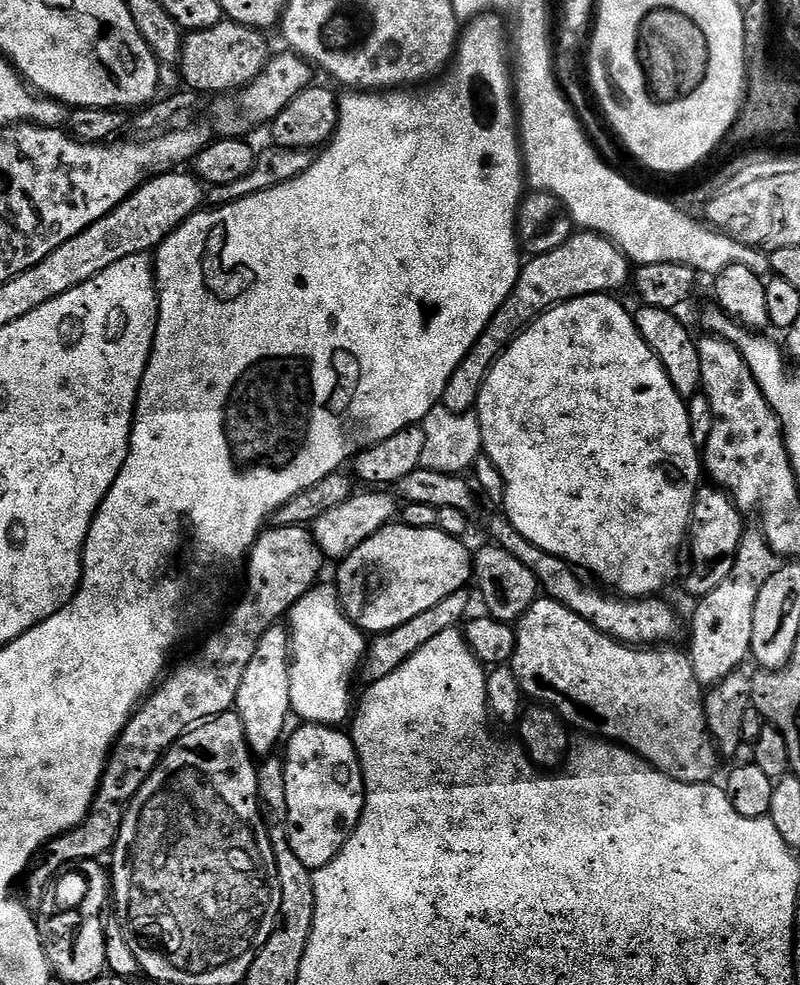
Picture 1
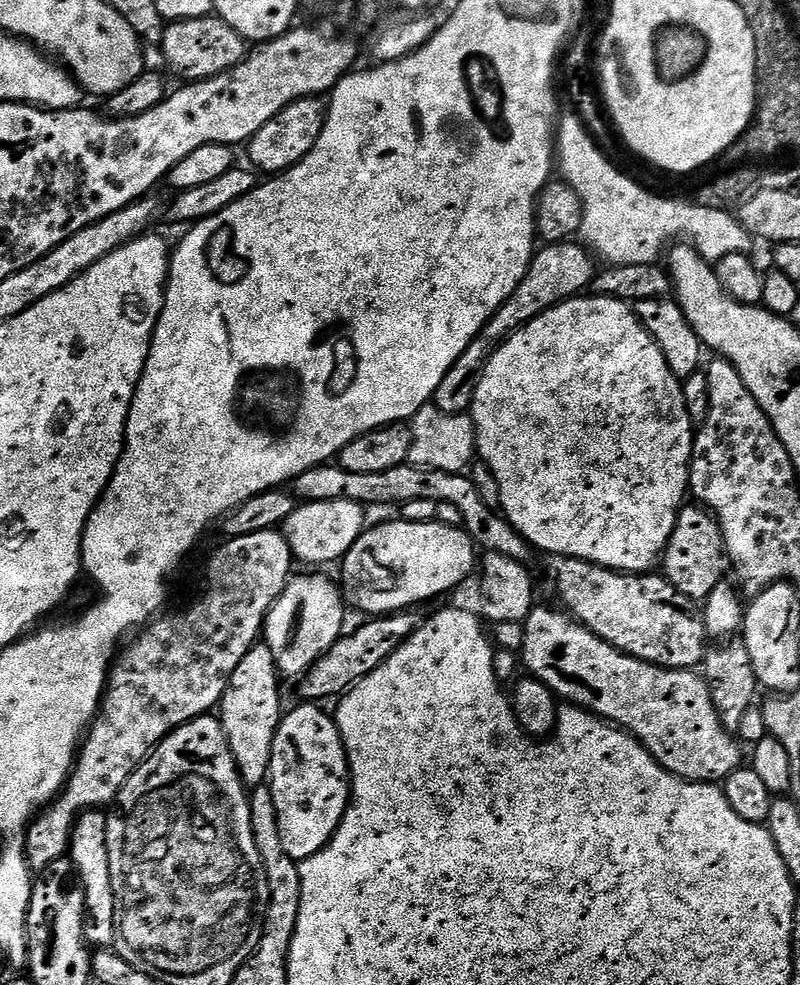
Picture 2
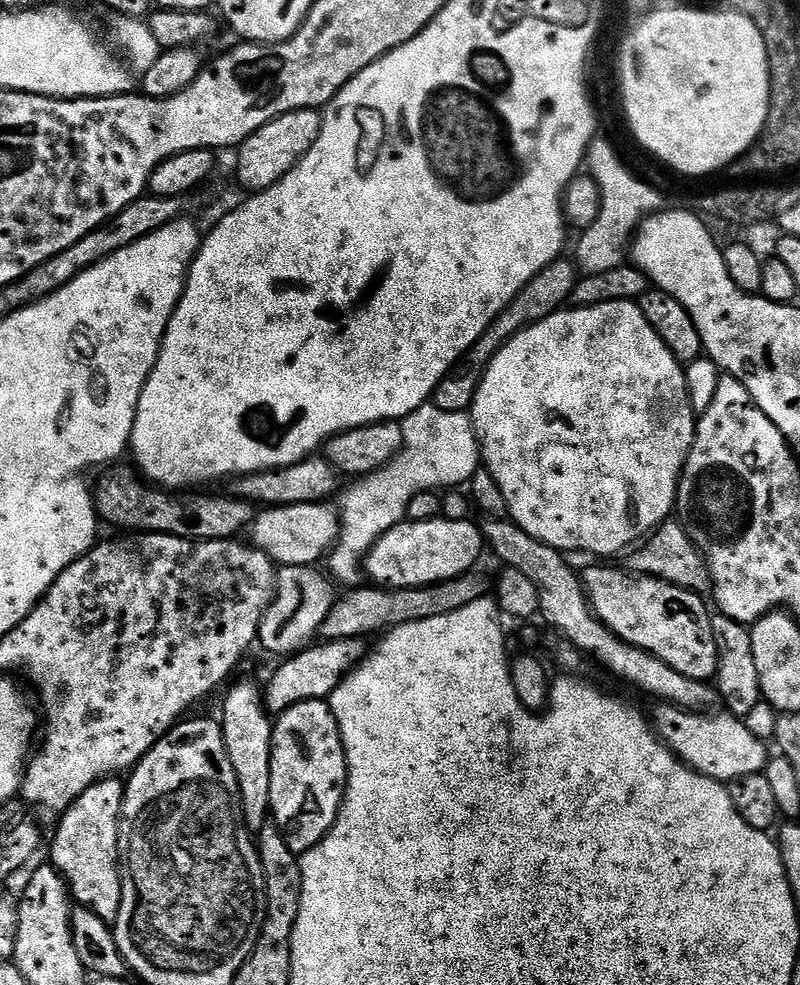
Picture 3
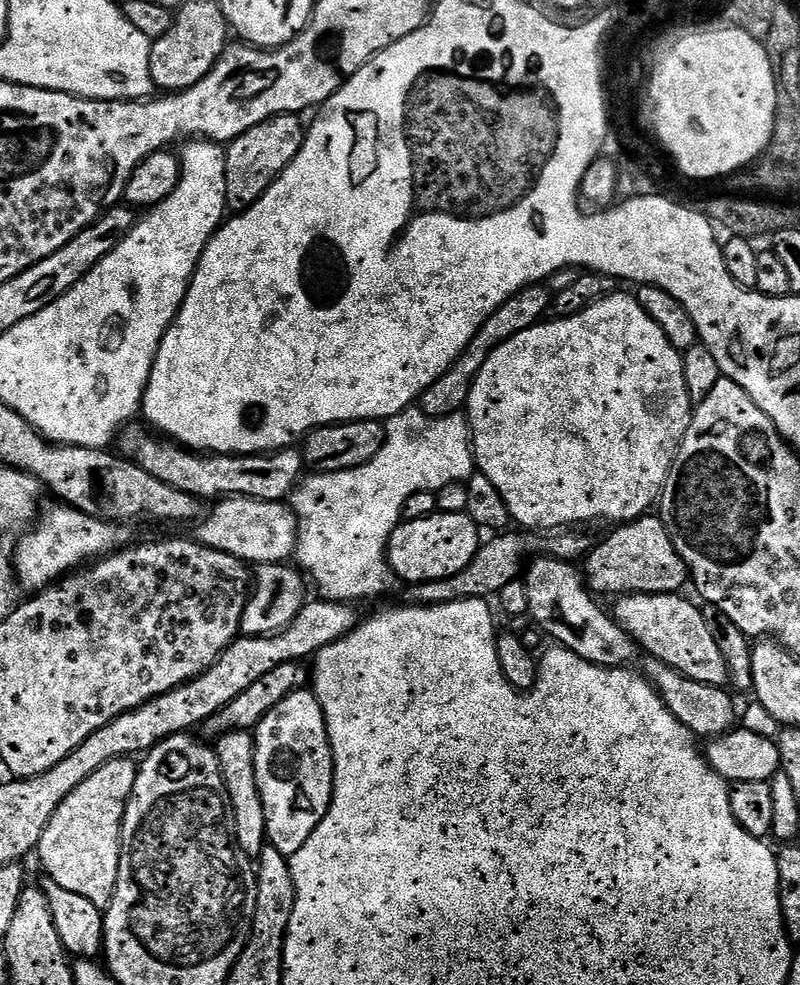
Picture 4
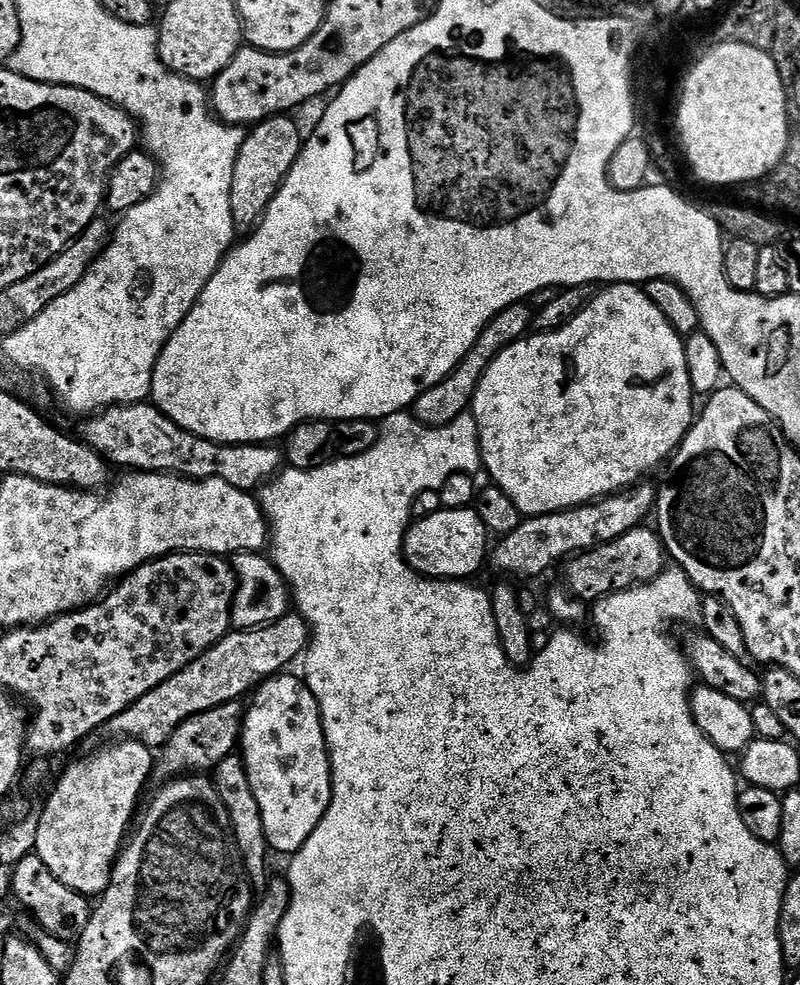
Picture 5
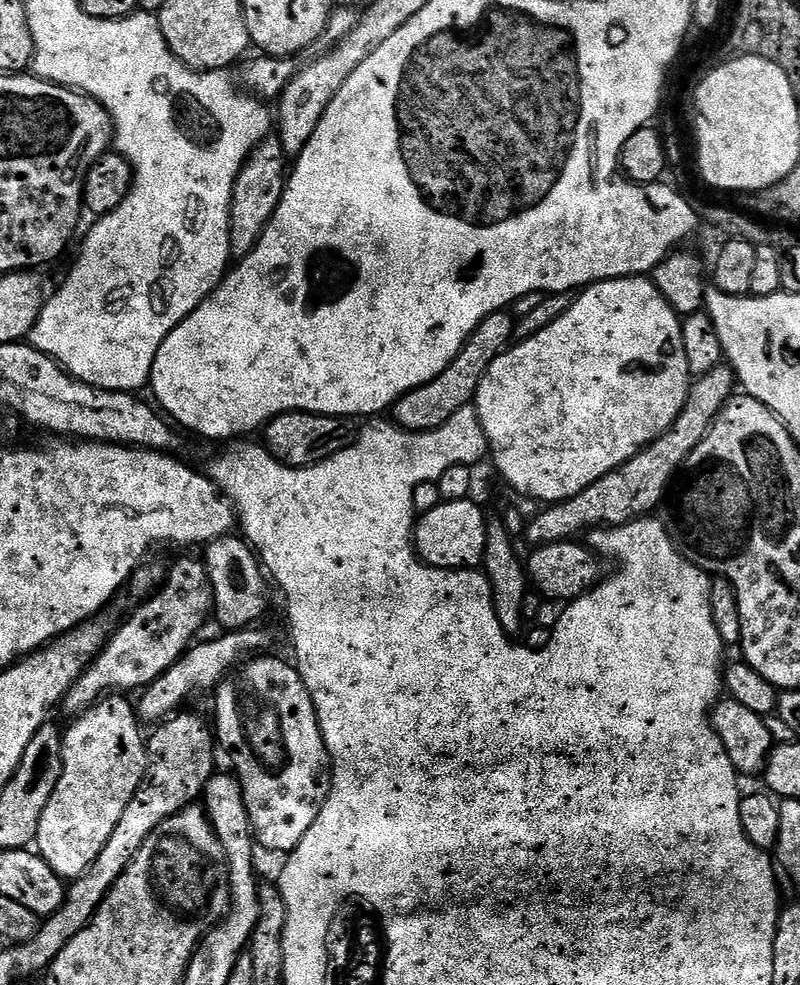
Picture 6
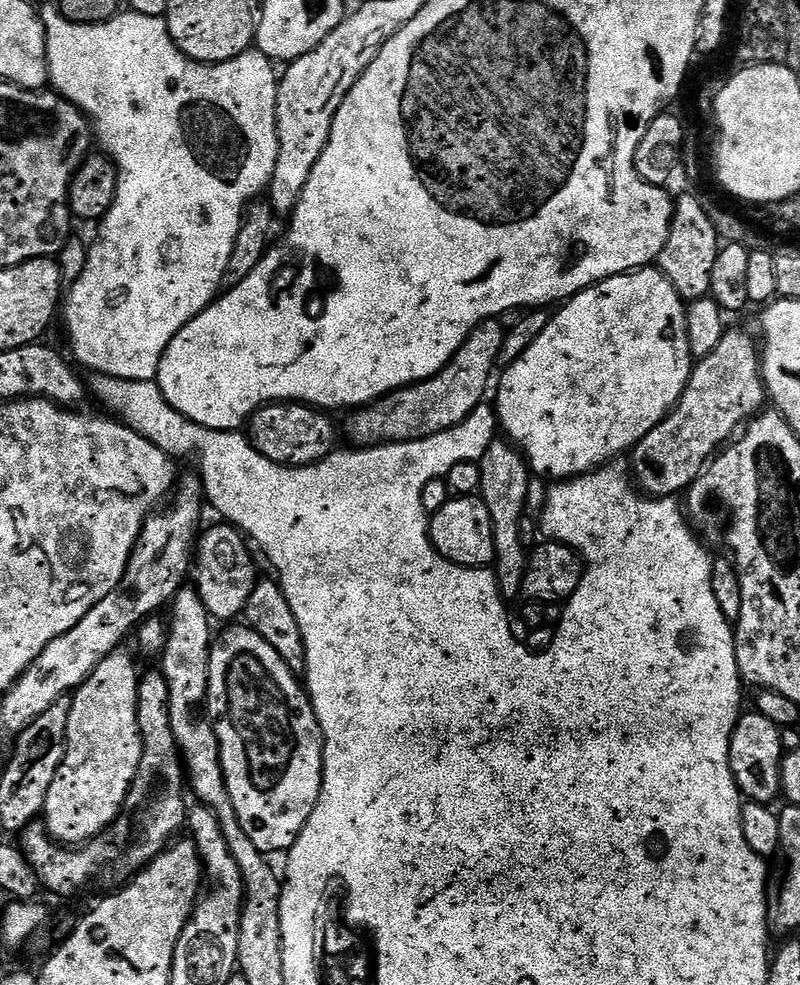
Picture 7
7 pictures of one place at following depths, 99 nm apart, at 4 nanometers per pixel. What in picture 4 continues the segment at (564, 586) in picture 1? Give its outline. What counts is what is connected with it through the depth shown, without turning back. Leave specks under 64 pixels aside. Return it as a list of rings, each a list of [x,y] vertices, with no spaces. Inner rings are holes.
[[[671,592],[654,594],[653,596],[641,596],[639,594],[621,596],[615,601],[614,619],[617,624],[623,626],[624,631],[647,655],[661,660],[664,664],[669,664],[675,672],[681,672],[683,676],[694,682],[723,688],[730,680],[726,658],[722,658],[722,650],[718,650],[718,642],[714,642],[714,634],[710,634],[710,626],[706,626],[704,608],[699,603],[696,603],[697,605],[691,604],[686,597],[687,595]]]

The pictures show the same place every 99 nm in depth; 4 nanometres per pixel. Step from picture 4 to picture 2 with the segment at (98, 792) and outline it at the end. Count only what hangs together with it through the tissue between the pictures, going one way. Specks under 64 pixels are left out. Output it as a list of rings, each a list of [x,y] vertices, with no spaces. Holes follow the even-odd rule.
[[[100,810],[81,815],[70,833],[70,860],[80,875],[80,884],[84,887],[84,904],[89,920],[84,925],[84,937],[96,950],[108,950],[115,945],[118,935],[118,892],[112,889],[114,876],[114,856],[108,853],[108,820]]]

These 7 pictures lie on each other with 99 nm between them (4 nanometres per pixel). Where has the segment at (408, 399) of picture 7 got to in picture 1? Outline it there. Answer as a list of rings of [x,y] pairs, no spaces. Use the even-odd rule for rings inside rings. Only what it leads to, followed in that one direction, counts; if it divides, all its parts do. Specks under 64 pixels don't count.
[[[577,231],[569,240],[562,242],[558,250],[531,257],[521,267],[518,282],[514,290],[510,290],[506,302],[498,306],[486,330],[482,330],[478,342],[474,342],[466,358],[462,358],[462,362],[448,380],[442,407],[451,412],[472,412],[492,363],[536,317],[549,308],[556,304],[564,304],[568,300],[577,300],[579,296],[616,294],[619,288],[624,288],[627,284],[629,287],[630,262],[622,254],[622,250],[618,250],[606,237],[597,232]]]

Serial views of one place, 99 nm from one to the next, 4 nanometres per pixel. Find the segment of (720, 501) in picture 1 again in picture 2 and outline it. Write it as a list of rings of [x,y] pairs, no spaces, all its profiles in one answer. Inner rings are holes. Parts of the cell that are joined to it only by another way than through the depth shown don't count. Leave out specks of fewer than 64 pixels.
[[[685,506],[680,509],[670,542],[664,547],[662,575],[676,587],[676,591],[686,594],[692,600],[703,602],[725,579],[724,567],[729,567],[728,553],[724,551],[722,530],[716,517],[703,506]]]

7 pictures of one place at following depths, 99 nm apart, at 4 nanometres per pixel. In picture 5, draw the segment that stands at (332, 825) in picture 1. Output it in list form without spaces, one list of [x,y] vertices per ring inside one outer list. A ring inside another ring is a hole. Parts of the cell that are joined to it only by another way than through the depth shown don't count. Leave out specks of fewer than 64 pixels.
[[[288,675],[272,676],[251,693],[250,701],[252,700],[252,705],[249,703],[244,713],[244,723],[240,729],[238,748],[242,753],[246,774],[250,778],[250,790],[254,790],[254,798],[258,798],[258,810],[262,810],[262,826],[268,839],[269,849],[273,853],[288,852],[287,854],[294,854],[304,845],[306,838],[310,838],[310,834],[314,834],[318,822],[322,822],[322,818],[330,806],[332,801],[332,760],[328,757],[328,743],[324,737],[324,723],[320,717],[320,707],[314,698],[314,694],[308,689],[308,685],[304,683],[299,675]]]

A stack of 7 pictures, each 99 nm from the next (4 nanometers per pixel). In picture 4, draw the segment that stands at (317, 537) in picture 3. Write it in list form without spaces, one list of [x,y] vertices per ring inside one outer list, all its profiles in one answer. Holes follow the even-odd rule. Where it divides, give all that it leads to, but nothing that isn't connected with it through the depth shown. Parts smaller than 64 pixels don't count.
[[[249,496],[223,497],[211,505],[196,530],[194,536],[200,543],[226,554],[234,554],[234,558],[243,560],[249,566],[282,564],[291,561],[296,554],[296,513],[287,503],[279,500],[255,500]]]

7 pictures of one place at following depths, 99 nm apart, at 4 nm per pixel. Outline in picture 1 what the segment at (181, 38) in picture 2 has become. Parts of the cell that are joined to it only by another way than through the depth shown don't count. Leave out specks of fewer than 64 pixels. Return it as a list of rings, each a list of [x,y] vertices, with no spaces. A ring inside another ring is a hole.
[[[221,18],[214,26],[188,32],[184,38],[184,54],[178,65],[181,81],[197,94],[216,92],[232,94],[246,87],[268,64],[268,40],[263,31],[234,20]]]

